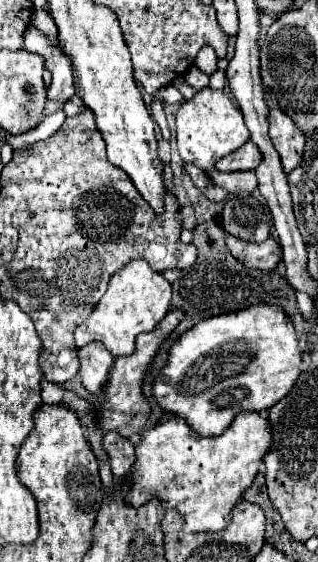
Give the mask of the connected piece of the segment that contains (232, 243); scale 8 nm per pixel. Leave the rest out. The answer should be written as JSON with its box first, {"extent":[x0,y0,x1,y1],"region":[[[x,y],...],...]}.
{"extent":[227,235,281,271],"region":[[[227,235],[227,247],[237,259],[253,269],[273,271],[281,263],[281,245],[275,239],[267,239],[263,243],[243,243],[237,237]]]}

